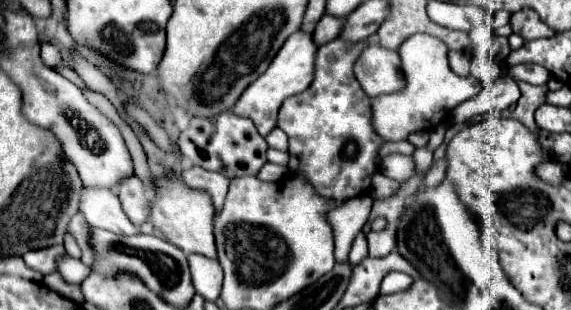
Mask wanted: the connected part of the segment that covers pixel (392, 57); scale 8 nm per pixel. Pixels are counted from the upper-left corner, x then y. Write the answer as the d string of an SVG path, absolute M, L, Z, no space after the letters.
M378 41L370 43L360 51L354 63L354 75L360 81L368 97L378 97L402 89L404 79L400 77L398 53L382 47Z

